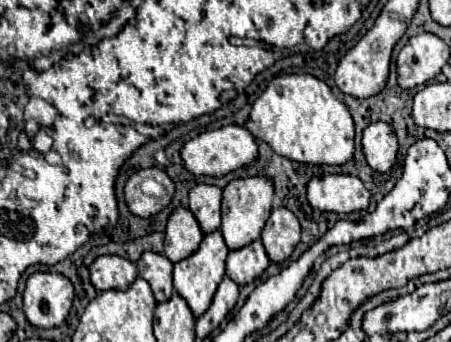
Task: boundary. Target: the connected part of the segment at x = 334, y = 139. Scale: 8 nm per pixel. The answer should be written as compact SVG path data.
M285 74L285 76L275 76L263 94L255 100L249 120L245 122L245 128L259 140L267 142L277 154L283 154L285 158L291 158L295 162L303 164L345 164L353 156L353 138L355 138L355 128L353 128L353 118L347 110L347 106L335 98L331 88L311 76L311 74Z

